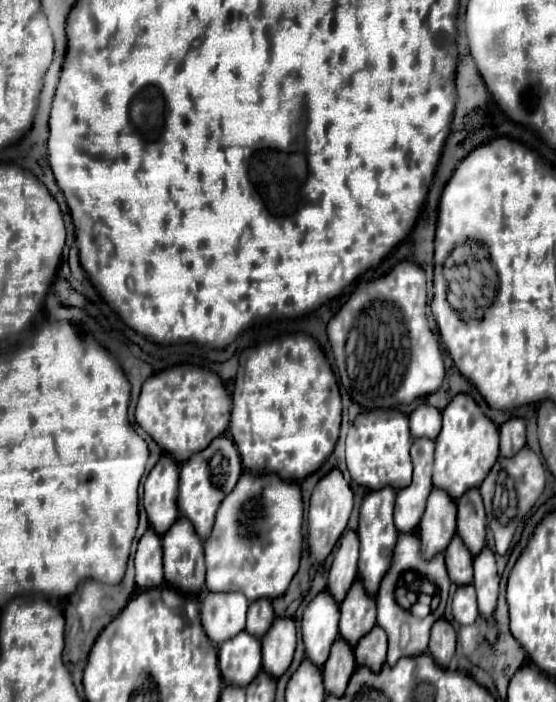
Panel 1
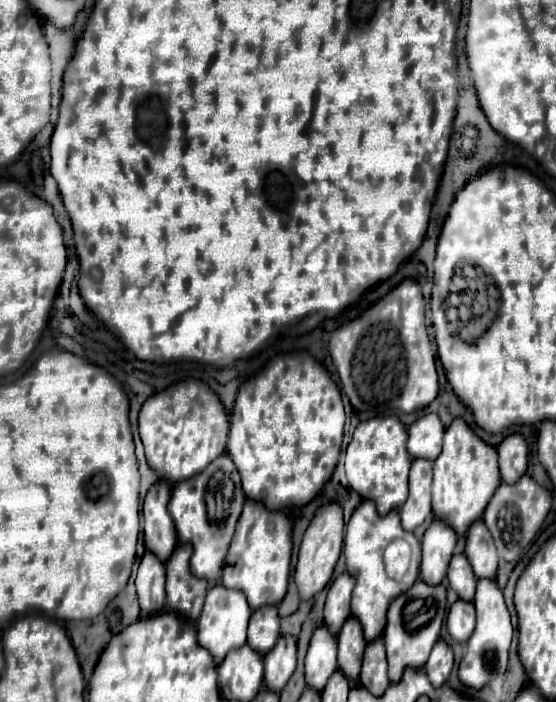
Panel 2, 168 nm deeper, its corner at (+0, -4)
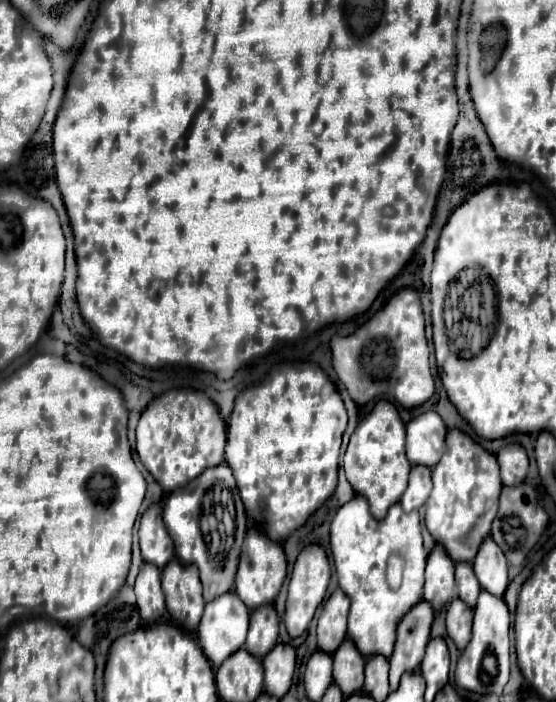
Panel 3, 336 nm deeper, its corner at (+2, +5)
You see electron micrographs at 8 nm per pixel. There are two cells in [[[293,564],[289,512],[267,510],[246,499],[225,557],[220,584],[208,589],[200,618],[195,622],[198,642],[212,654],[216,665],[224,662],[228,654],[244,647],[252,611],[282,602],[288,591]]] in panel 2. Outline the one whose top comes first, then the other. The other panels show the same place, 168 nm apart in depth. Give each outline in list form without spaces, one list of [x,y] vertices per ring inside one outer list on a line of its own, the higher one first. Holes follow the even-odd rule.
[[[246,499],[225,557],[220,584],[245,594],[252,611],[262,606],[275,606],[282,602],[288,591],[293,564],[292,520],[289,512],[267,510],[265,506]]]
[[[222,584],[208,589],[200,618],[195,623],[198,642],[212,654],[216,665],[224,662],[224,658],[228,657],[228,654],[244,647],[248,641],[250,617],[252,617],[252,610],[250,610],[249,603],[246,602],[245,594],[240,590],[229,589]]]

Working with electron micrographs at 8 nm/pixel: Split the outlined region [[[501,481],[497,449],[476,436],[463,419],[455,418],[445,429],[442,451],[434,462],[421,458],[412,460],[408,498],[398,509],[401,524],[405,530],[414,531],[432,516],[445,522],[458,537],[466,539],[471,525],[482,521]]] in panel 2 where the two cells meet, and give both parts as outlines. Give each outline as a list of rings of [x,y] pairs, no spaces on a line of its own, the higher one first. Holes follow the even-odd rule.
[[[461,418],[445,429],[441,454],[433,464],[432,518],[445,522],[458,537],[466,539],[472,524],[482,521],[502,478],[497,449],[487,445]]]
[[[412,460],[409,473],[408,498],[398,509],[401,524],[407,531],[414,531],[432,516],[433,464],[430,460]]]

